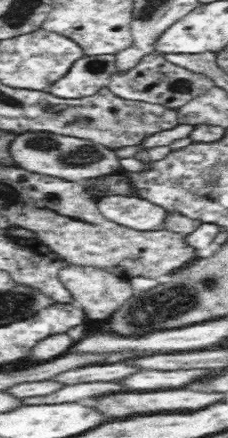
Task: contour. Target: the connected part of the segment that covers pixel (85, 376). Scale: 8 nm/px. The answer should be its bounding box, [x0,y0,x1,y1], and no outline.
[52,363,136,385]

